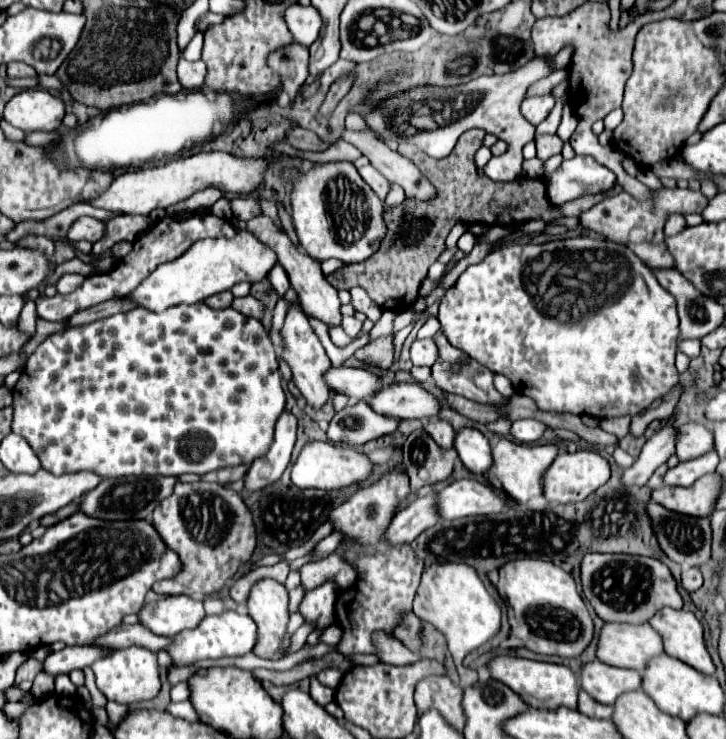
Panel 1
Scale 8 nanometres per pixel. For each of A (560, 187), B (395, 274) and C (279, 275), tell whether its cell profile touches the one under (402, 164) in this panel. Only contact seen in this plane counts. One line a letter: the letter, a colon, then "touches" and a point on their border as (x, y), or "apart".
A: apart
B: touches (424, 176)
C: apart

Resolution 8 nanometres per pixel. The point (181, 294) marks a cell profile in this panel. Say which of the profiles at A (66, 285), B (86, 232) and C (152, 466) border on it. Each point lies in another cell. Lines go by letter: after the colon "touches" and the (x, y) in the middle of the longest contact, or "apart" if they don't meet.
A: apart
B: apart
C: touches (167, 308)

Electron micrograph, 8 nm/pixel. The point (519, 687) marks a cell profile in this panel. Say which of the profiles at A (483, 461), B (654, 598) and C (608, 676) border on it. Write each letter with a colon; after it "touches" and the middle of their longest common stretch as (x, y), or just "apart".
A: apart
B: apart
C: touches (579, 681)

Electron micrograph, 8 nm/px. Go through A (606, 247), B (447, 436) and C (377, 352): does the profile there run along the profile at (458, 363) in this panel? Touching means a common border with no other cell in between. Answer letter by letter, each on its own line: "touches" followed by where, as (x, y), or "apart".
A: touches (465, 352)
B: apart
C: apart

